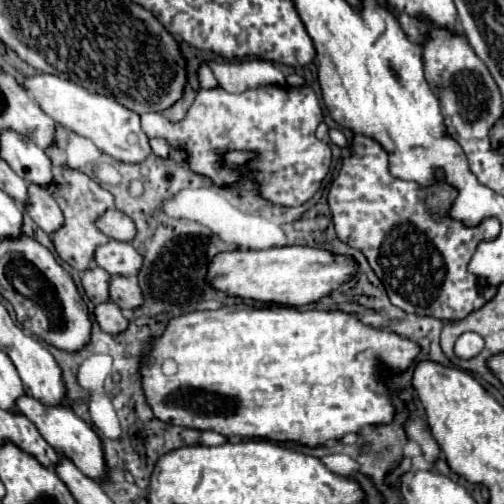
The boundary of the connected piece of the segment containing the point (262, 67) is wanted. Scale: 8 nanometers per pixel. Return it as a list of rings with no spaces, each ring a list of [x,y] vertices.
[[[244,60],[244,62],[228,62],[228,64],[210,62],[210,68],[218,78],[220,86],[232,94],[240,94],[244,90],[258,86],[286,84],[284,74],[268,60]]]

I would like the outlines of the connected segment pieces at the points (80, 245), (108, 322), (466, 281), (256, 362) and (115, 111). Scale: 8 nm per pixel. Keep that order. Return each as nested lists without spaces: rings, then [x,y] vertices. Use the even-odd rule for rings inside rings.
[[[54,168],[54,184],[48,188],[48,192],[56,198],[56,202],[60,204],[64,216],[66,216],[66,224],[64,228],[60,228],[58,232],[52,234],[52,242],[56,246],[58,256],[68,262],[74,270],[84,272],[90,268],[90,264],[94,262],[94,250],[102,244],[106,244],[110,238],[106,234],[102,234],[96,226],[96,220],[108,210],[114,208],[114,196],[102,188],[98,182],[94,182],[92,178],[88,178],[84,172],[78,170],[70,170],[70,168]]]
[[[114,302],[98,304],[94,310],[94,316],[96,316],[100,328],[108,334],[114,334],[114,336],[124,332],[128,328],[128,322],[130,322]]]
[[[354,136],[352,142],[354,156],[342,162],[340,174],[334,180],[328,204],[332,210],[336,236],[352,248],[358,248],[366,258],[376,276],[384,282],[388,298],[394,306],[402,308],[408,314],[434,316],[440,320],[462,320],[472,310],[484,306],[484,298],[476,286],[476,276],[468,272],[468,262],[480,240],[490,240],[500,234],[500,222],[496,218],[484,220],[476,228],[466,228],[452,218],[444,218],[436,210],[428,210],[426,194],[432,194],[430,188],[422,188],[416,182],[394,178],[388,172],[388,154],[368,136]]]
[[[234,304],[234,306],[222,306],[218,310],[206,310],[206,312],[190,312],[184,316],[178,316],[176,320],[170,320],[164,336],[156,340],[152,352],[148,354],[148,360],[142,364],[142,388],[144,396],[156,414],[158,420],[174,426],[184,426],[192,430],[214,430],[218,434],[224,434],[228,438],[264,438],[272,442],[296,442],[304,446],[322,446],[328,440],[340,440],[348,432],[358,432],[364,426],[380,426],[390,424],[394,420],[396,408],[390,400],[390,390],[382,382],[384,372],[402,372],[408,370],[412,360],[420,354],[420,346],[404,336],[398,336],[396,332],[386,332],[368,324],[362,324],[356,316],[340,312],[340,310],[298,310],[292,306],[254,306],[254,304]],[[166,360],[174,360],[178,364],[178,370],[174,374],[164,374],[162,364]]]
[[[34,74],[26,78],[24,82],[28,94],[40,104],[40,108],[52,116],[60,126],[68,128],[70,132],[84,136],[92,140],[102,152],[110,154],[114,160],[128,162],[128,164],[140,164],[152,154],[152,148],[148,144],[148,136],[144,136],[140,128],[140,116],[108,96],[92,94],[78,84],[72,84],[70,80],[62,80],[52,74]]]

